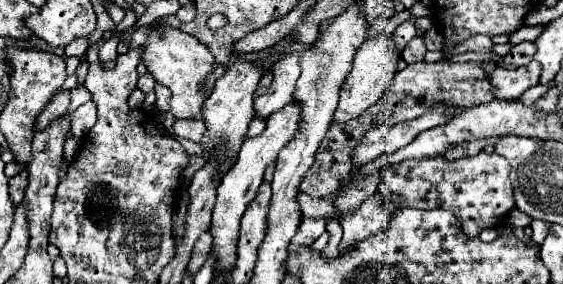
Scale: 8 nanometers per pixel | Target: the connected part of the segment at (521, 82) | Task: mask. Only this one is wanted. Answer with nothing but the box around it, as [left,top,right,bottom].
[490,60,540,100]

